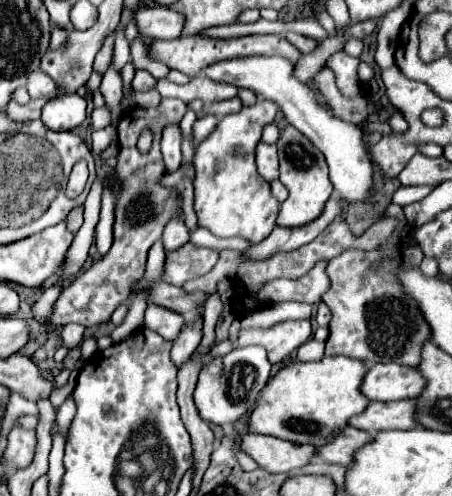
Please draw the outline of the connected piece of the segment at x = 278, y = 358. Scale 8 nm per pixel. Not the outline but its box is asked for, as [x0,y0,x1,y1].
[238,320,312,364]

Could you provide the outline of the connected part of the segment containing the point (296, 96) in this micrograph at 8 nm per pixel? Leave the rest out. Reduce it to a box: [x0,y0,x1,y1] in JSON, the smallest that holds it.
[204,56,374,204]

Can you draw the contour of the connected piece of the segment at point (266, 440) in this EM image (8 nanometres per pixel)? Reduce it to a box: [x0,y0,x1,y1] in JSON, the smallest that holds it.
[240,434,316,474]

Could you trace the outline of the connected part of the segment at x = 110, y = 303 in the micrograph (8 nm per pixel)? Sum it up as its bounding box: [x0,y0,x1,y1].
[50,100,186,328]

